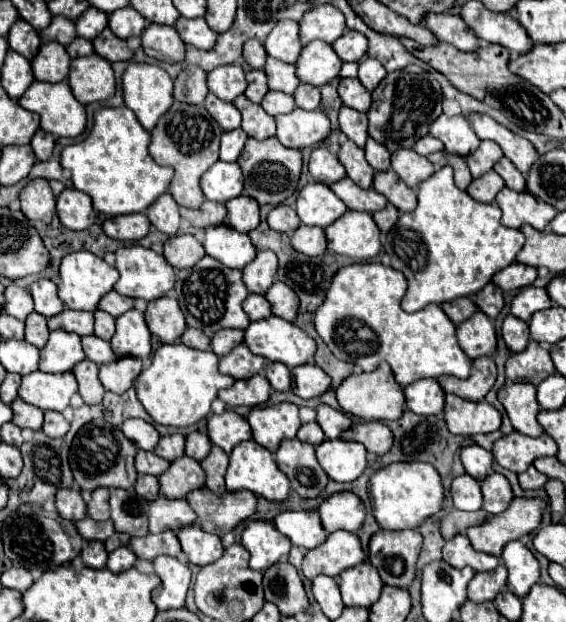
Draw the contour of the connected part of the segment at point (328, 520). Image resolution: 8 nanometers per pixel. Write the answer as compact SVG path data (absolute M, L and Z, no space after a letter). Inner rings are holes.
M335 492L319 506L319 516L325 532L347 530L357 532L365 520L365 506L353 492Z

